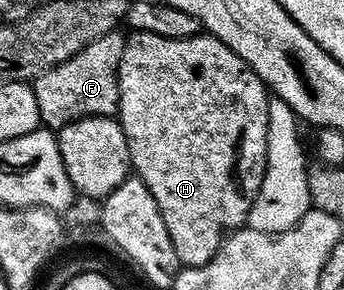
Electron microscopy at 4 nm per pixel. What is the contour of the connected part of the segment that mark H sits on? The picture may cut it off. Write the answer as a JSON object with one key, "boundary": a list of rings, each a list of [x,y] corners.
{"boundary":[[[152,33],[131,34],[126,40],[124,61],[118,63],[118,80],[122,96],[117,118],[128,137],[133,170],[136,172],[137,178],[141,179],[142,184],[152,193],[152,197],[156,197],[156,205],[162,210],[164,225],[168,225],[172,245],[176,245],[179,264],[183,268],[208,265],[218,257],[218,250],[222,248],[224,236],[245,228],[249,224],[250,210],[264,185],[268,165],[268,113],[270,112],[271,92],[261,77],[235,51],[230,51],[228,45],[224,45],[209,33],[203,33],[195,39],[185,39],[184,41],[172,41],[164,37],[156,37]]]}

